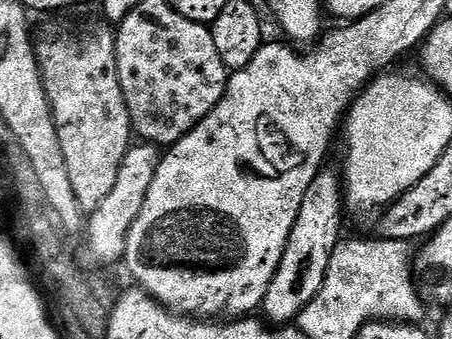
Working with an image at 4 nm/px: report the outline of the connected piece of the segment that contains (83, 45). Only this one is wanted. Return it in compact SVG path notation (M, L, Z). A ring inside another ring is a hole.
M101 25L84 31L79 38L46 38L36 46L50 113L54 116L60 148L64 148L64 164L68 164L68 180L72 180L72 192L76 192L76 200L86 216L100 208L112 188L116 188L116 176L120 176L122 161L132 145L128 104L124 104L124 92L116 68L116 34L109 25Z

